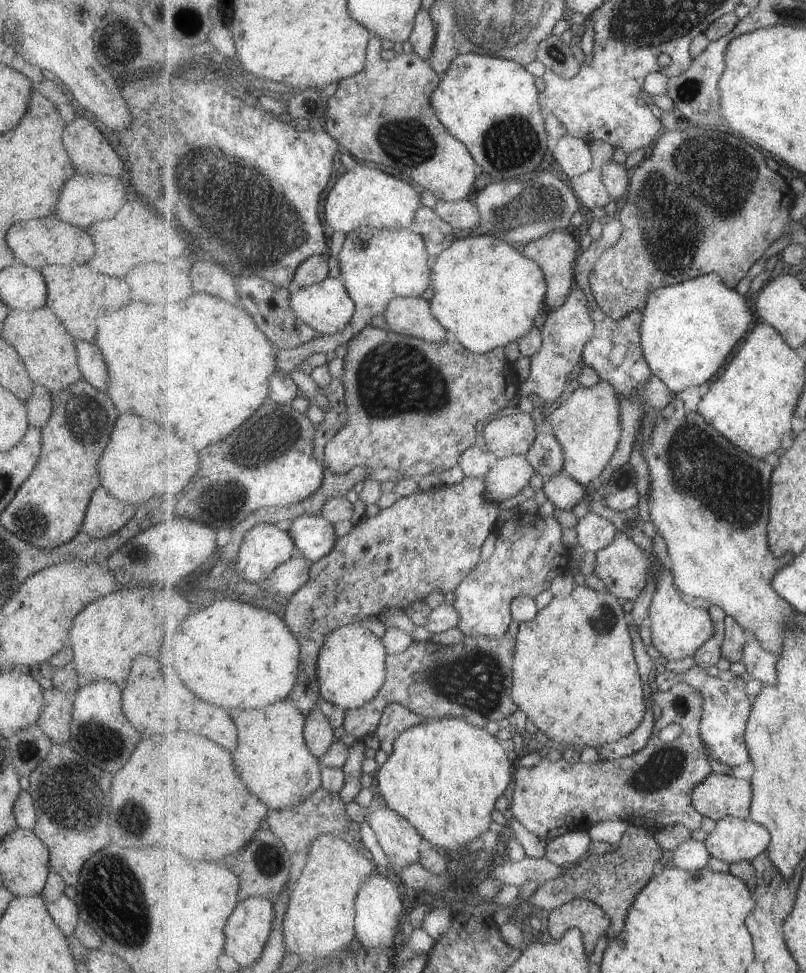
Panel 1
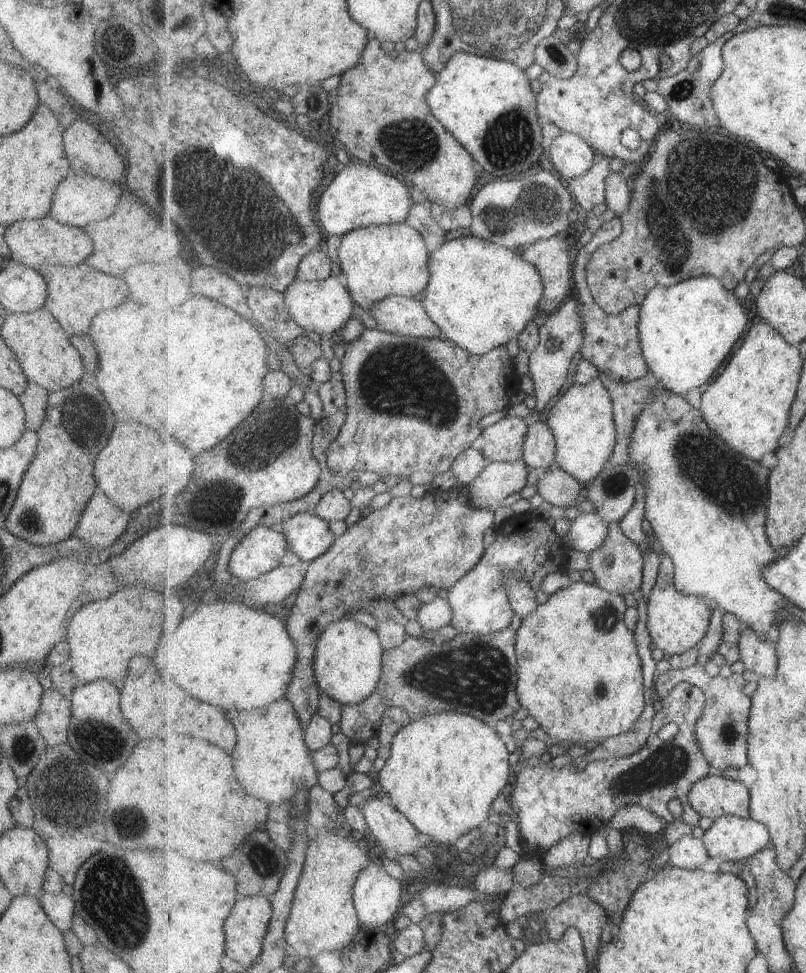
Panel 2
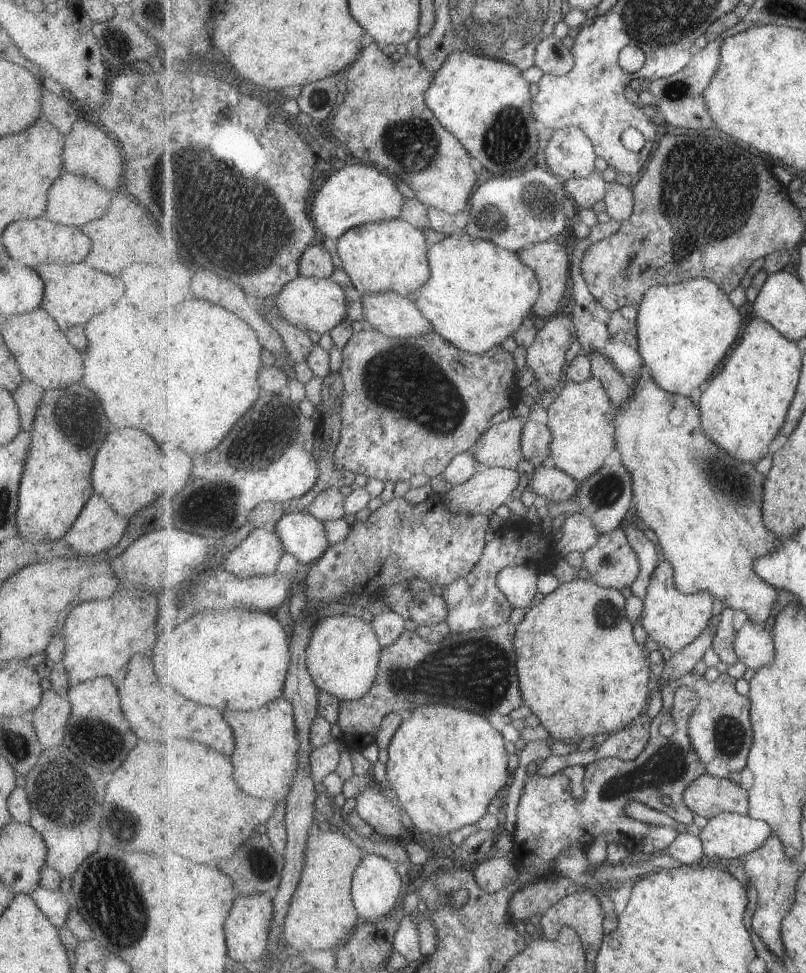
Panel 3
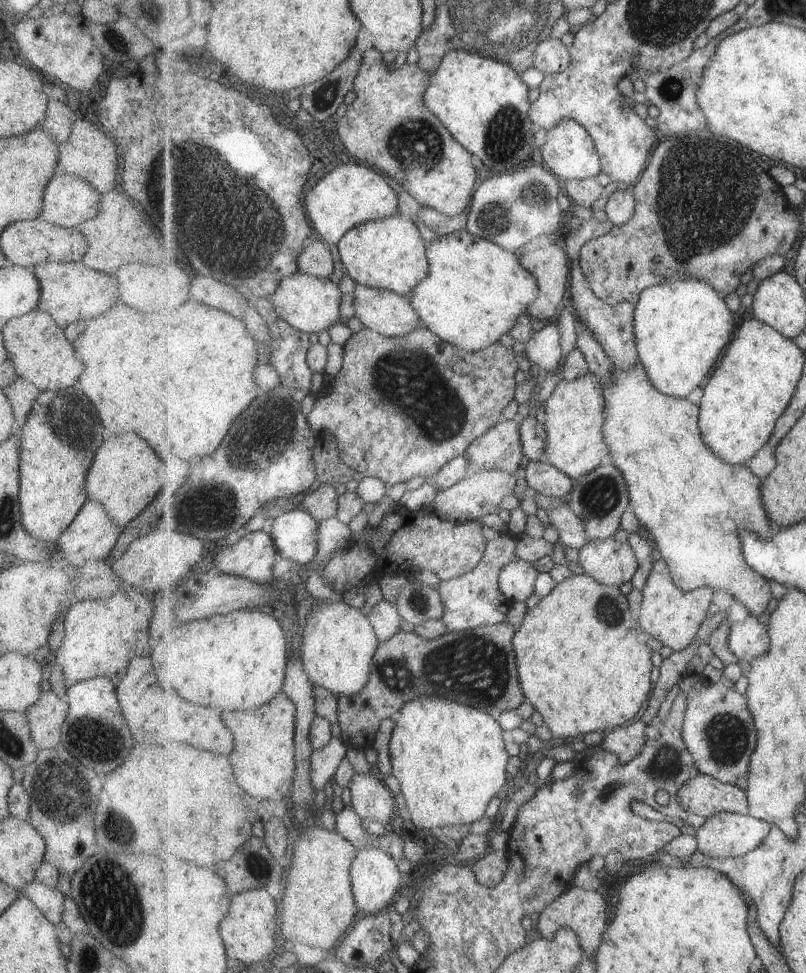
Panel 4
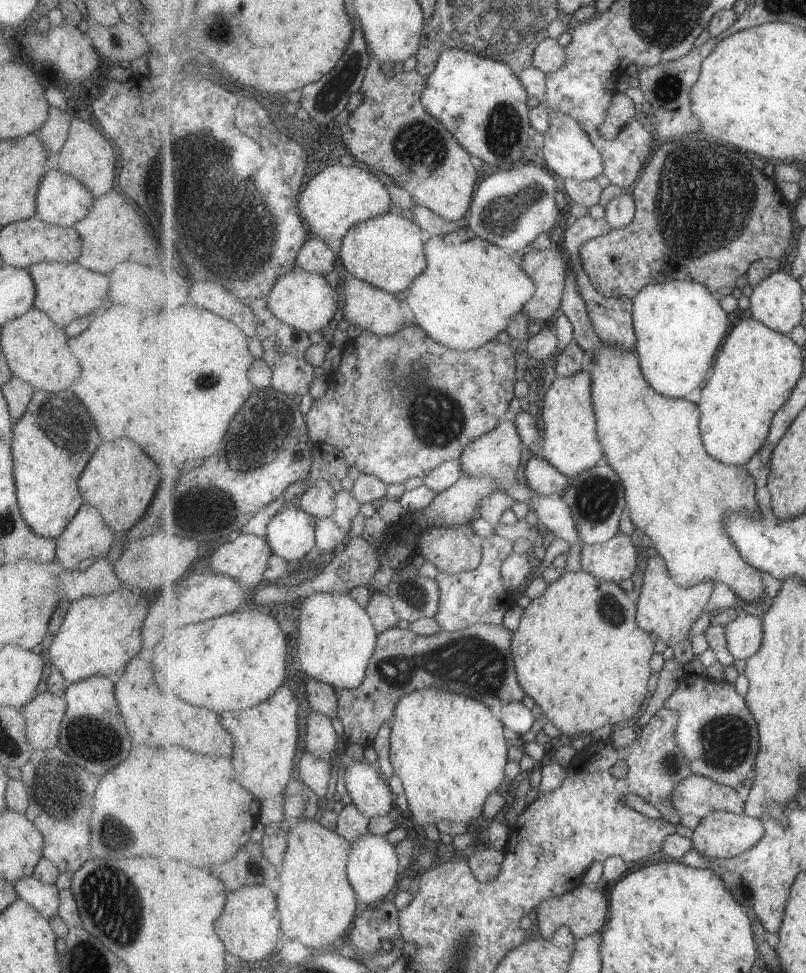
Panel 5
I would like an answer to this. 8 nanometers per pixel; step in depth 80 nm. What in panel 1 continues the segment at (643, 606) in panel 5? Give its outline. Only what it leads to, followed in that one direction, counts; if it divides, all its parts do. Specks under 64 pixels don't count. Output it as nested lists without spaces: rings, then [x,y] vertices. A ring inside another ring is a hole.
[[[655,530],[651,539],[651,554],[666,566],[664,574],[659,576],[656,591],[650,606],[651,643],[660,650],[660,654],[668,660],[678,661],[695,656],[696,652],[713,636],[713,620],[711,614],[704,608],[689,606],[685,603],[683,593],[674,584],[674,574],[671,572],[670,552],[665,537]]]

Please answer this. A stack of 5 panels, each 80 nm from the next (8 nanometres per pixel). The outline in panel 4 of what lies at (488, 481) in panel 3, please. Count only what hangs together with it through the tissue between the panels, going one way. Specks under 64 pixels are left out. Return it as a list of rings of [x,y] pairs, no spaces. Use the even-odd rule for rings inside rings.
[[[478,470],[463,477],[458,483],[444,491],[438,491],[437,498],[432,506],[433,511],[448,521],[465,522],[480,521],[487,514],[498,513],[499,504],[505,497],[515,492],[517,476],[504,470]]]

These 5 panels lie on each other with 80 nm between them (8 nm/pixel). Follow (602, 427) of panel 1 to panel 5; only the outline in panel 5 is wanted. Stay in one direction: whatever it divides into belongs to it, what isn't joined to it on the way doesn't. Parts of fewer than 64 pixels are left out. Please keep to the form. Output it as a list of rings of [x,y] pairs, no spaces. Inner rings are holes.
[[[583,370],[570,377],[557,376],[545,392],[543,403],[539,407],[544,430],[544,457],[571,479],[596,467],[604,456],[604,448],[598,437],[592,374]]]

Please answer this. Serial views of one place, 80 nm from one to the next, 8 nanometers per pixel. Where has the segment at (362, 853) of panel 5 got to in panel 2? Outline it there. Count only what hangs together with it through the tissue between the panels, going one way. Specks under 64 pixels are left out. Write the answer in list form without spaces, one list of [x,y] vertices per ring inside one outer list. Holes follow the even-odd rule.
[[[370,862],[359,875],[354,888],[354,901],[361,929],[379,932],[391,929],[403,902],[403,882],[391,878],[383,867]]]

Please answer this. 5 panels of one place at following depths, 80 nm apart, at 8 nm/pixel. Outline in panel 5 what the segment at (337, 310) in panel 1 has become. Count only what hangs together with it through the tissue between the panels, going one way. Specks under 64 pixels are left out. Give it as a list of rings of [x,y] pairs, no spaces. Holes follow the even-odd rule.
[[[299,266],[281,276],[267,300],[270,309],[279,320],[304,333],[323,330],[339,310],[335,289],[331,288],[331,284],[322,275],[306,271]]]

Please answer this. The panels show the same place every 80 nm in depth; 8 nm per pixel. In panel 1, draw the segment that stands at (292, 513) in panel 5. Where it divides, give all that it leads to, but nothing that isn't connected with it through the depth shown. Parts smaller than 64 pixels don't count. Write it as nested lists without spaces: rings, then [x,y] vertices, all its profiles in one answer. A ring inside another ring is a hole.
[[[322,515],[299,517],[292,524],[287,525],[286,529],[289,530],[290,535],[294,538],[296,548],[313,563],[333,551],[340,538],[336,526]]]

